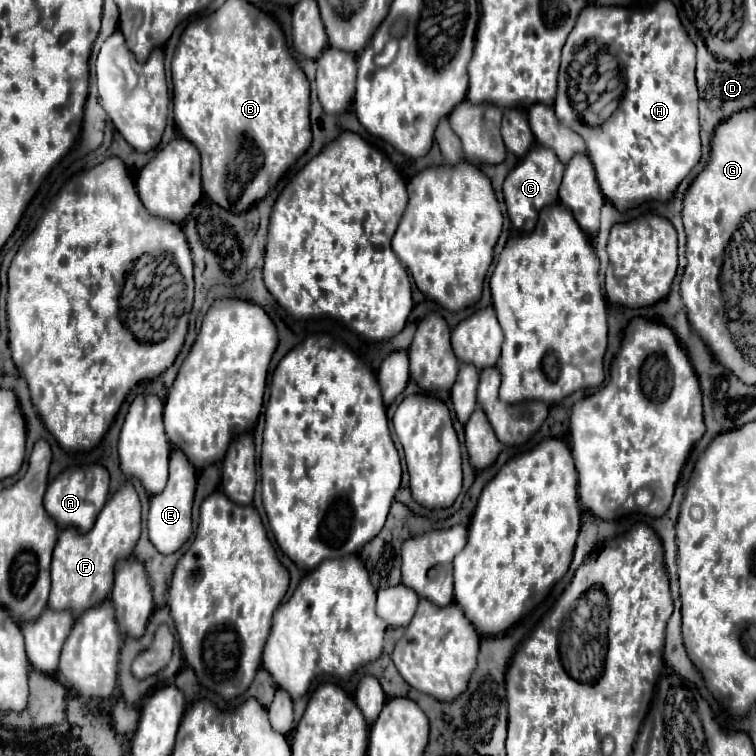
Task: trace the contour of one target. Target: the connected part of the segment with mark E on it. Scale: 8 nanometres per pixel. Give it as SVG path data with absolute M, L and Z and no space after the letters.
M174 450L170 456L170 478L168 478L166 488L164 492L150 498L148 534L150 534L150 542L156 546L160 554L176 552L190 538L194 490L196 490L196 470L180 450Z

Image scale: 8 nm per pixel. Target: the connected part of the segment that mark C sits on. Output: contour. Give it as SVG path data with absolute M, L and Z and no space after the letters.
M534 146L522 160L520 164L506 176L502 192L504 192L504 202L506 202L506 210L510 216L512 226L518 232L530 234L536 226L536 218L538 212L544 206L552 206L556 204L556 190L560 188L562 182L562 174L564 174L564 164L556 158L556 154L548 148L542 146Z

